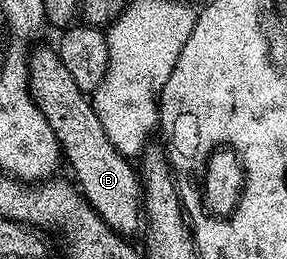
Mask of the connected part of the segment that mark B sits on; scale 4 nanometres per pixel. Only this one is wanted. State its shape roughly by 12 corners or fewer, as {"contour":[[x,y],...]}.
{"contour":[[53,46],[30,53],[30,95],[92,209],[143,230],[142,181]]}

